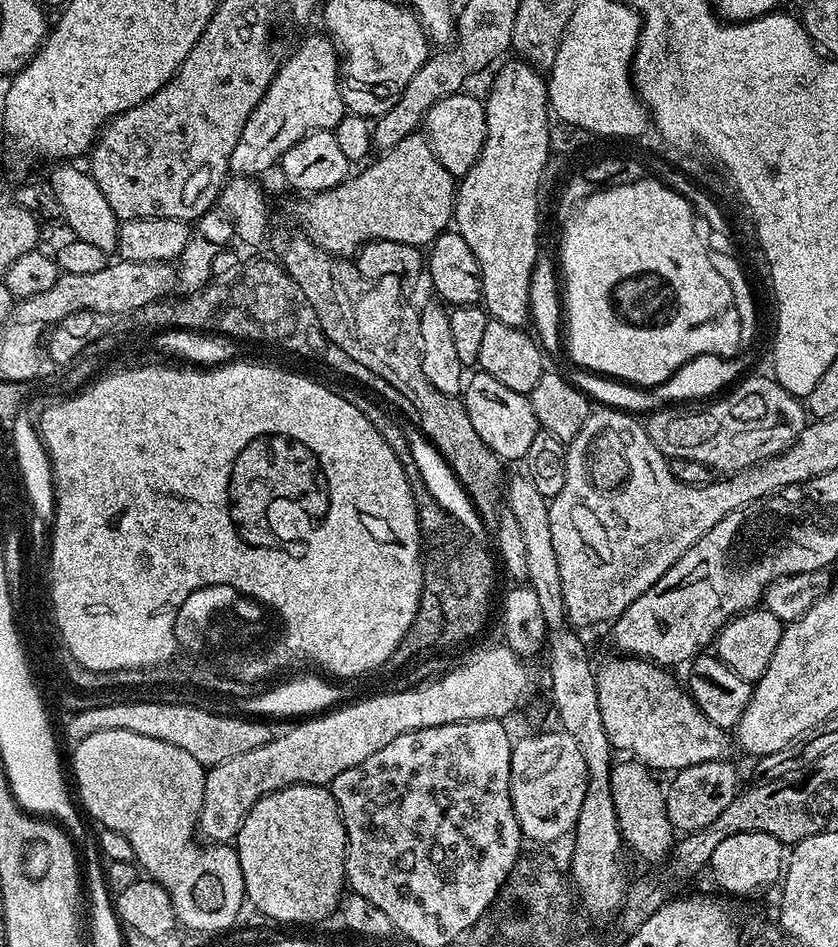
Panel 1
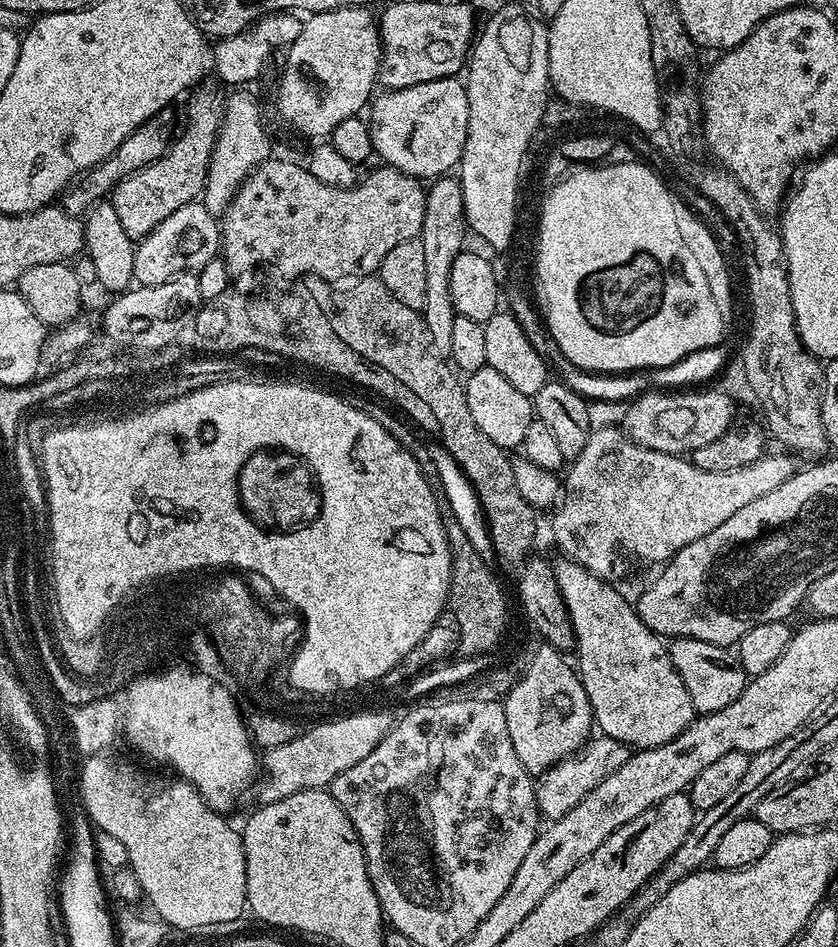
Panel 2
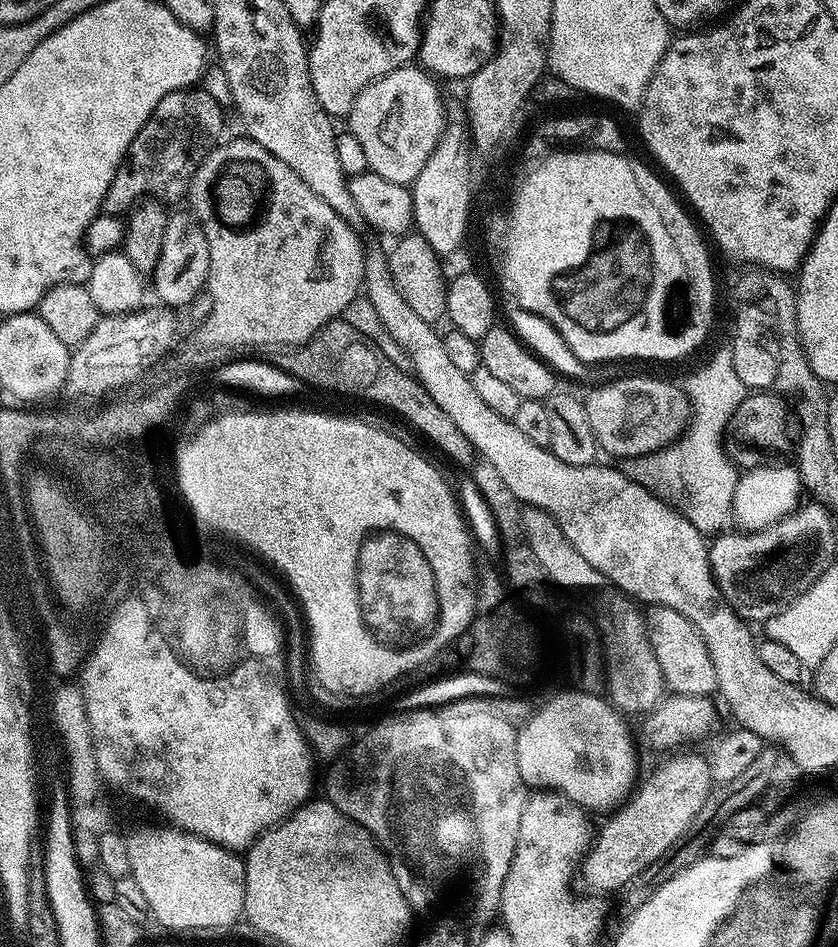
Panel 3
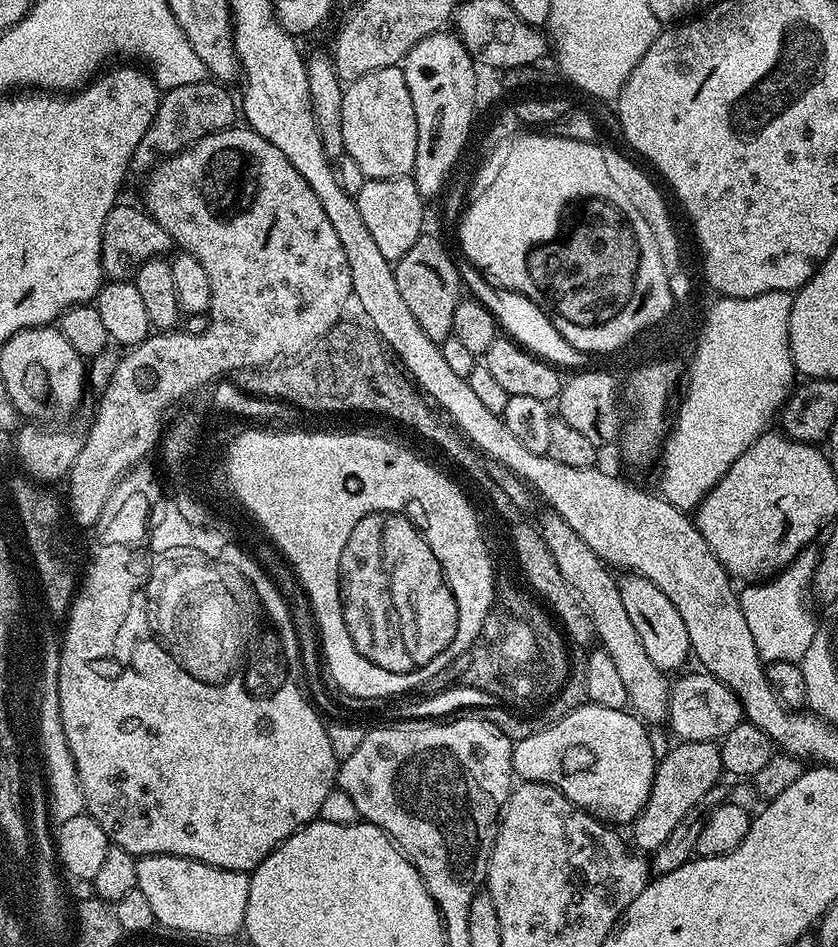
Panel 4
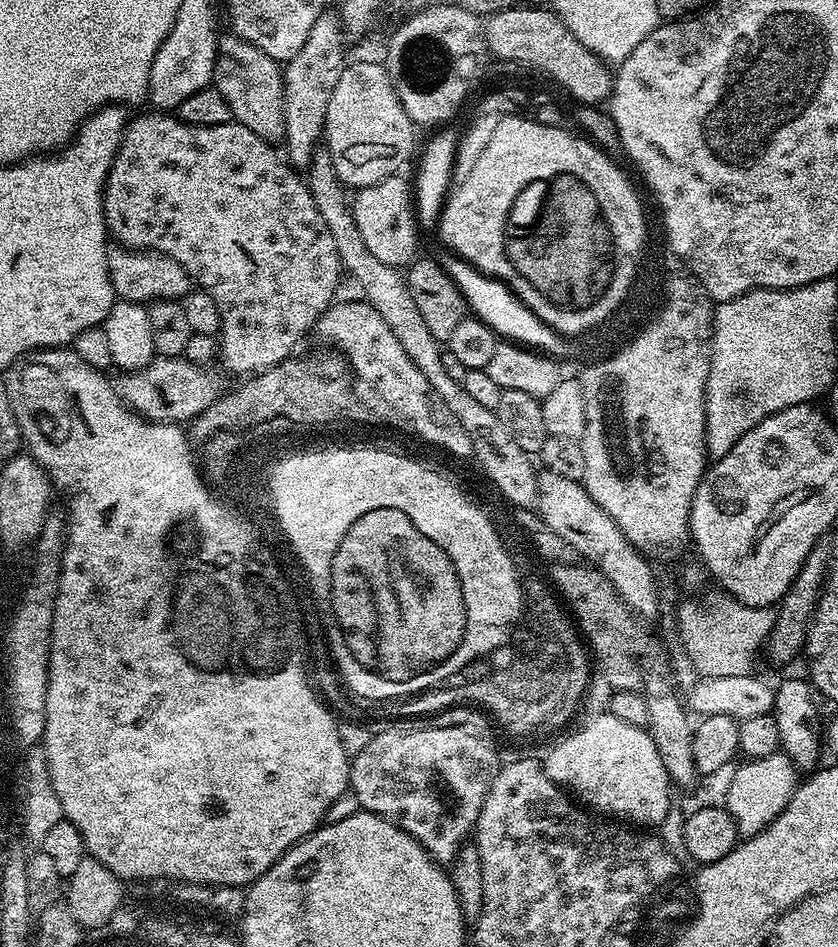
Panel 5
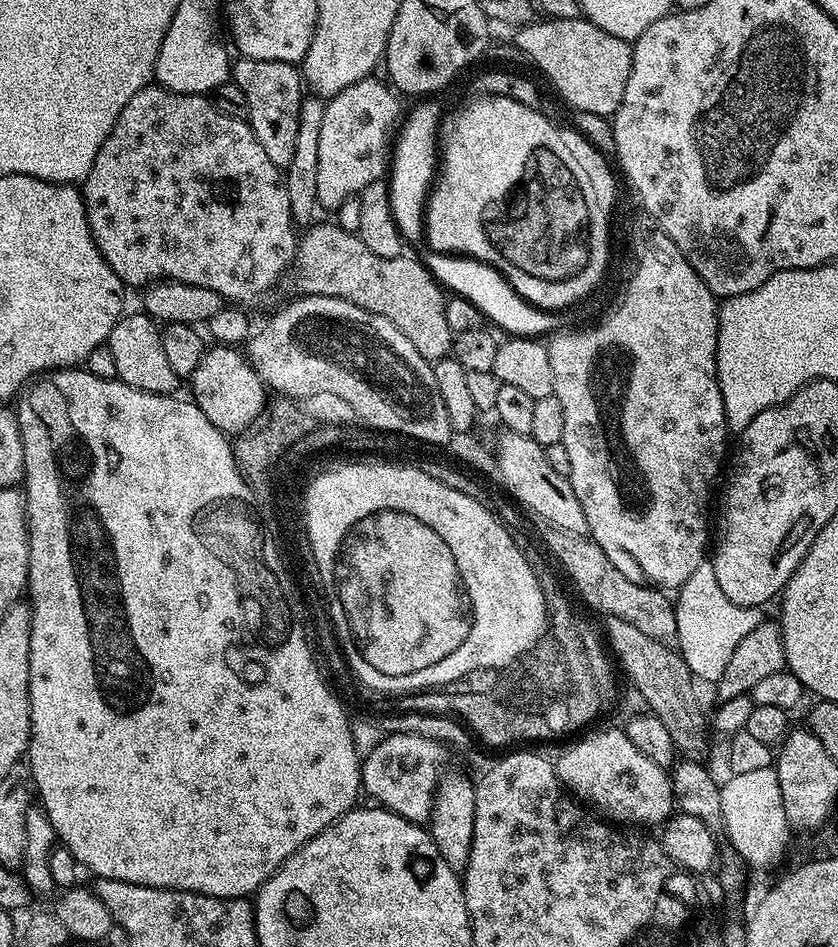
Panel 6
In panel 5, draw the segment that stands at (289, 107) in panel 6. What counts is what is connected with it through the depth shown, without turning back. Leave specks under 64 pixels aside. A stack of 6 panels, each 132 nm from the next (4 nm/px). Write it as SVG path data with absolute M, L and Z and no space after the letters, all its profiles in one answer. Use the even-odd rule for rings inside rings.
M226 34L219 37L211 83L229 103L232 119L237 124L254 130L258 138L280 142L284 138L284 73L281 61L270 58L258 46L246 42L241 36Z

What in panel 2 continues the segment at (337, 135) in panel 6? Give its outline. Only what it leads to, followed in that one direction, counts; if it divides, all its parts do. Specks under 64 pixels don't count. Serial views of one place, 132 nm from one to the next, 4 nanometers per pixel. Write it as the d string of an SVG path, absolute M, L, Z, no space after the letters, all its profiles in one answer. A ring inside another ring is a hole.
M449 78L384 90L371 101L366 119L372 150L385 160L387 167L415 176L421 182L431 182L459 165L466 146L470 106L467 87L458 81Z

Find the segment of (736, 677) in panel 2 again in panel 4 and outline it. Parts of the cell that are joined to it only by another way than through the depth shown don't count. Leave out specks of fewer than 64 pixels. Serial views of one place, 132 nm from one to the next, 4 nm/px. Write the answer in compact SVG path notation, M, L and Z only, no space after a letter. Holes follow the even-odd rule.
M635 574L621 575L619 582L626 614L630 617L634 630L638 630L638 638L642 638L646 654L650 654L654 666L661 668L665 674L672 674L672 671L682 667L684 659L690 656L686 622L682 622L682 614L678 614L674 602L670 602L670 598L666 598L666 594L662 594L662 590L654 586L654 582Z

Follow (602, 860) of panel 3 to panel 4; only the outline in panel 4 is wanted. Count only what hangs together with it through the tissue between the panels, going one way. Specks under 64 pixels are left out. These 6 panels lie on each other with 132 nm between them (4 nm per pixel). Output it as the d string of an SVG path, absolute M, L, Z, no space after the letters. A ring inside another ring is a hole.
M686 740L675 745L668 753L659 757L650 798L631 825L630 831L636 839L635 847L641 853L651 854L656 851L674 831L674 826L690 814L690 810L700 808L708 791L721 783L724 772L719 743L711 740Z

